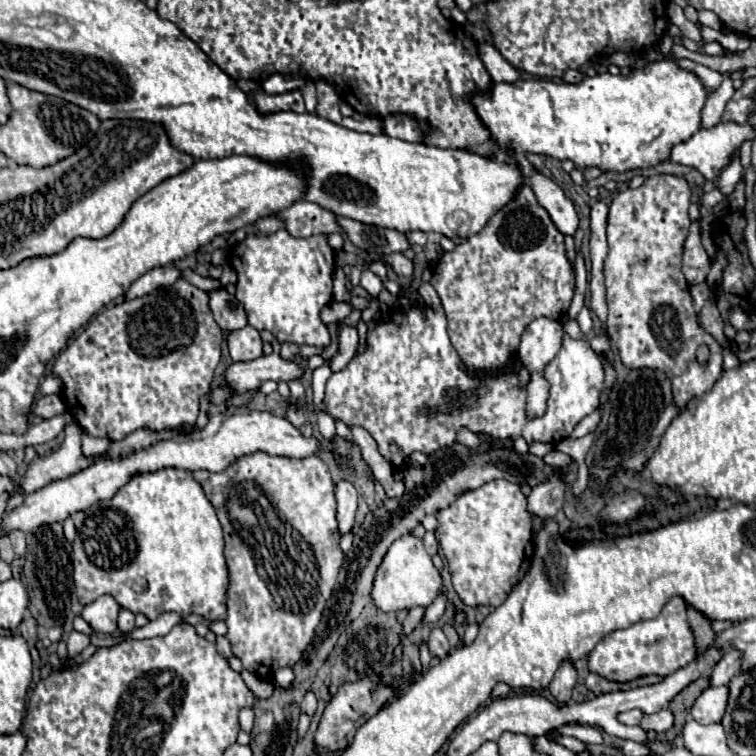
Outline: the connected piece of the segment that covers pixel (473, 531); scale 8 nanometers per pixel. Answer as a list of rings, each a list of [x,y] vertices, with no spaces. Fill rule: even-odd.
[[[491,480],[475,488],[473,492],[459,496],[453,504],[449,504],[449,508],[441,510],[437,518],[437,528],[439,532],[443,532],[443,538],[439,538],[439,546],[447,558],[453,588],[459,594],[461,602],[467,606],[501,606],[507,600],[509,592],[523,580],[533,558],[533,514],[527,510],[527,498],[523,496],[519,484],[513,484],[509,480]]]

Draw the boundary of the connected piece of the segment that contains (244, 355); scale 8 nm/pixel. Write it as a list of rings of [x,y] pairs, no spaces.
[[[245,326],[245,328],[239,328],[237,332],[229,332],[227,344],[229,344],[229,354],[235,362],[255,360],[263,354],[261,336],[253,326]]]

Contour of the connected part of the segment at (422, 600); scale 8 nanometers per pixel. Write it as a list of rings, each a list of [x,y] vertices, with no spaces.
[[[411,532],[397,538],[387,554],[383,556],[383,562],[377,568],[373,588],[371,588],[371,598],[377,610],[381,612],[397,612],[403,608],[413,608],[413,606],[429,606],[433,598],[437,596],[441,588],[441,574],[433,566],[431,556],[425,552],[423,540],[413,536]]]

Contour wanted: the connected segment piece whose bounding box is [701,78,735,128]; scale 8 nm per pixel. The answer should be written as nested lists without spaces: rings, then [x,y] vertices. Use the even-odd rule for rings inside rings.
[[[725,78],[723,84],[709,96],[709,100],[707,100],[705,108],[703,108],[703,114],[701,114],[701,118],[703,118],[701,126],[703,128],[711,128],[721,120],[721,116],[725,112],[725,104],[733,96],[733,92],[735,92],[735,88],[733,88],[731,80]]]

